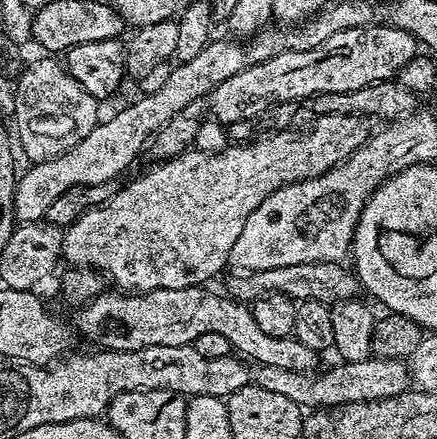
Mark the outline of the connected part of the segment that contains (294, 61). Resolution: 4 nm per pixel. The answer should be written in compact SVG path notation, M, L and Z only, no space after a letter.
M371 23L361 28L346 29L329 36L325 43L313 49L287 50L271 57L265 62L248 65L237 76L230 77L212 90L207 97L208 104L213 106L212 117L225 126L232 126L237 122L252 121L267 110L287 104L295 100L310 100L319 94L340 94L341 92L357 91L359 88L371 86L373 83L386 82L394 79L401 68L418 55L418 39L405 29L395 26Z

